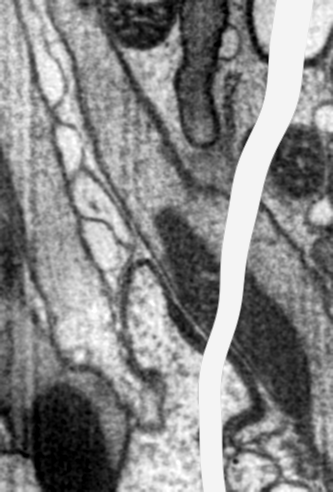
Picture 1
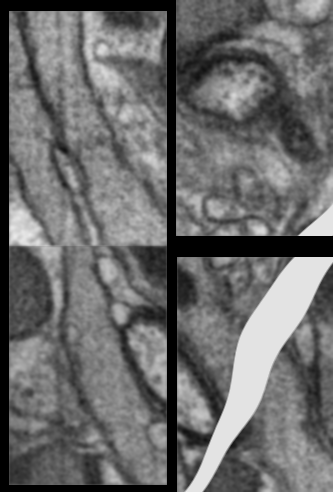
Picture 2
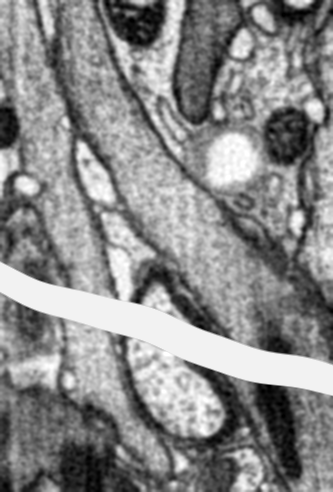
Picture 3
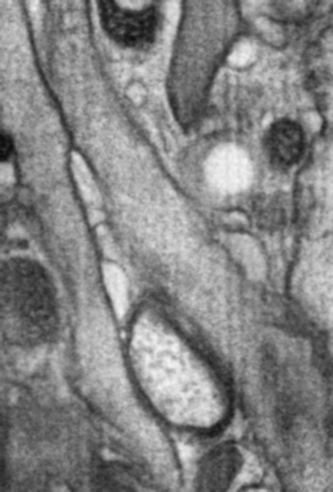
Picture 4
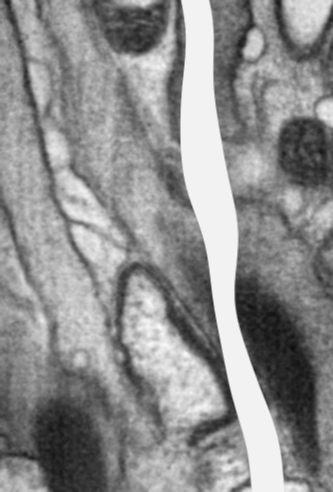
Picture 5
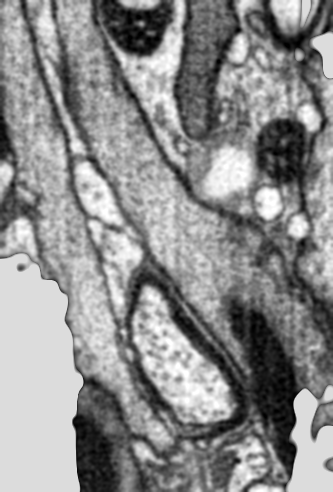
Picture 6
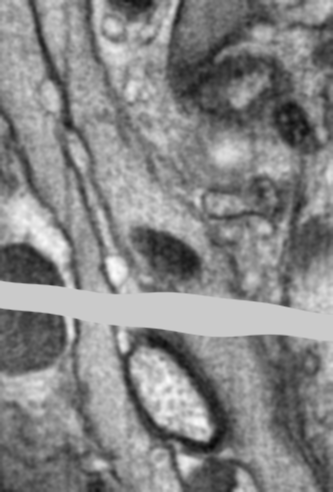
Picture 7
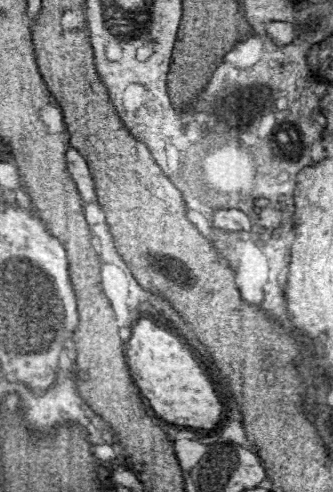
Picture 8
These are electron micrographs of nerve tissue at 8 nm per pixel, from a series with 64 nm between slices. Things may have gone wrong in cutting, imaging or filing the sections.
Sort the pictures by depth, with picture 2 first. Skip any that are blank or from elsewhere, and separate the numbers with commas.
2, 7, 8, 4, 3, 6, 5, 1

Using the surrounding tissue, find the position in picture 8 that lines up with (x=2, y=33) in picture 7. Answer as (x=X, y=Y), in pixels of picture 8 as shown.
(x=0, y=64)

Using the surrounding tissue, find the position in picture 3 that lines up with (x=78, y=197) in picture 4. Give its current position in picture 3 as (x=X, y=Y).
(x=82, y=185)

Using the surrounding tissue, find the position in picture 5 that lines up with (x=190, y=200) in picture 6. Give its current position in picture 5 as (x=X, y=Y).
(x=172, y=203)

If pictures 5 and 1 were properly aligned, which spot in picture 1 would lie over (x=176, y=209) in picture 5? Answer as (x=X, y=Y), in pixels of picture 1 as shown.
(x=180, y=205)

